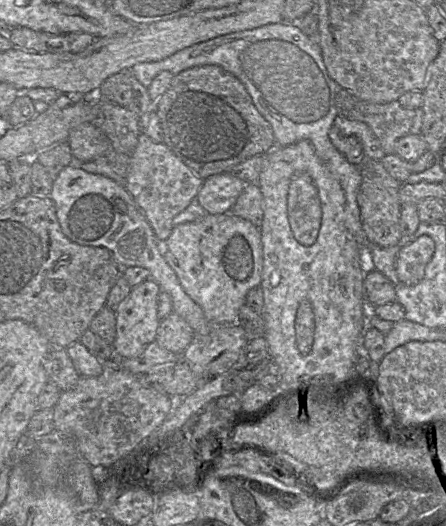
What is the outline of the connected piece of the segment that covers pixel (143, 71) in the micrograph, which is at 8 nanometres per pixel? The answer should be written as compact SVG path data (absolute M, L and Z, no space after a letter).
M280 22L266 24L258 28L233 32L199 42L181 49L160 61L138 63L131 68L131 72L141 85L147 88L161 71L169 71L173 75L176 75L186 69L203 65L220 66L242 82L254 106L270 124L276 147L289 146L302 140L308 140L312 144L318 158L337 179L343 190L347 228L361 249L362 269L365 274L375 270L370 256L370 245L372 244L368 242L362 229L360 211L357 204L357 193L361 184L359 168L350 164L344 156L336 150L328 136L334 119L338 116L335 97L337 92L342 88L329 77L319 45L300 29L298 23Z

